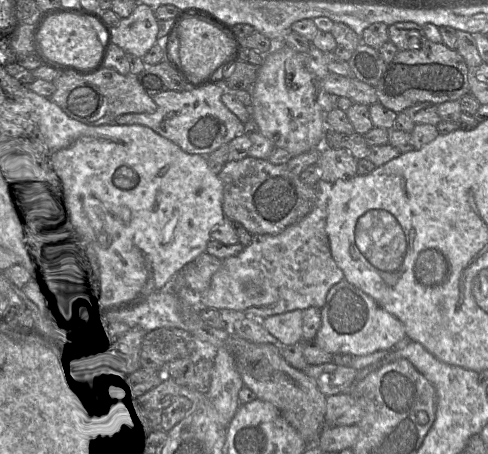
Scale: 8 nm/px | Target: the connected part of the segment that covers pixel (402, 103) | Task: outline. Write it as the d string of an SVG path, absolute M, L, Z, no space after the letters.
M428 40L426 47L421 44L421 48L416 50L400 50L387 65L387 69L375 89L378 103L399 114L424 102L439 105L448 101L459 101L461 97L470 93L470 69L456 49L451 49L443 43L435 43Z

